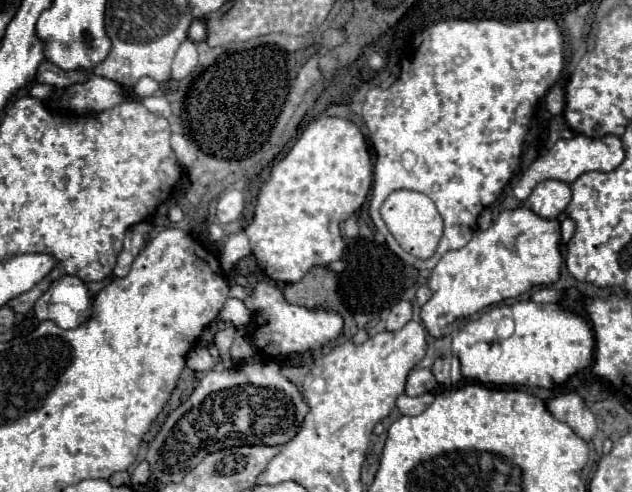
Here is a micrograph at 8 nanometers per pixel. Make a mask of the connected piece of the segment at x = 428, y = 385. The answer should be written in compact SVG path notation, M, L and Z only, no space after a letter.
M415 368L409 376L407 376L407 384L405 384L405 394L407 396L421 396L427 392L433 392L437 388L437 380L431 374L431 370L427 368Z

